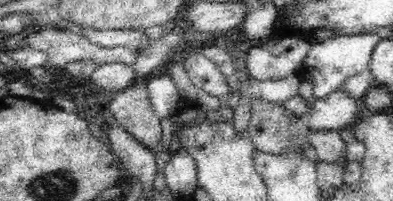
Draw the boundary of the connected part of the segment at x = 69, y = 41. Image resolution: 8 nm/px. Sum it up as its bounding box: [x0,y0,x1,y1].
[22,27,142,69]

